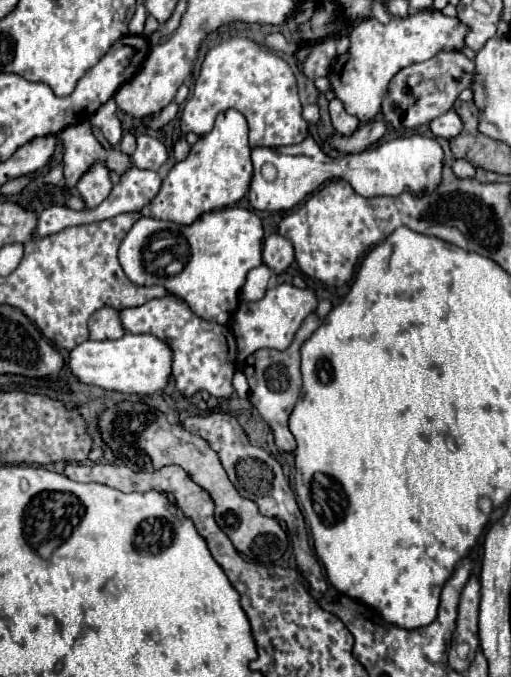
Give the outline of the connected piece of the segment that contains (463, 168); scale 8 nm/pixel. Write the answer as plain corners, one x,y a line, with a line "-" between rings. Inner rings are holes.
455,159
453,165
451,165
451,169
453,169
453,173
455,173
457,177
461,177
461,179
475,177
475,167
469,165
465,159

